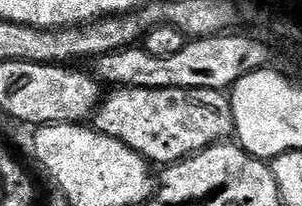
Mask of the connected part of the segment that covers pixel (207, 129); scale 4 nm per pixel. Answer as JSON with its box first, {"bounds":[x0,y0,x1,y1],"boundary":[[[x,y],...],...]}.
{"bounds":[92,89,234,165],"boundary":[[[212,89],[111,90],[92,116],[95,131],[104,133],[140,153],[154,165],[179,163],[197,151],[225,143],[234,135],[234,118],[229,98]]]}

